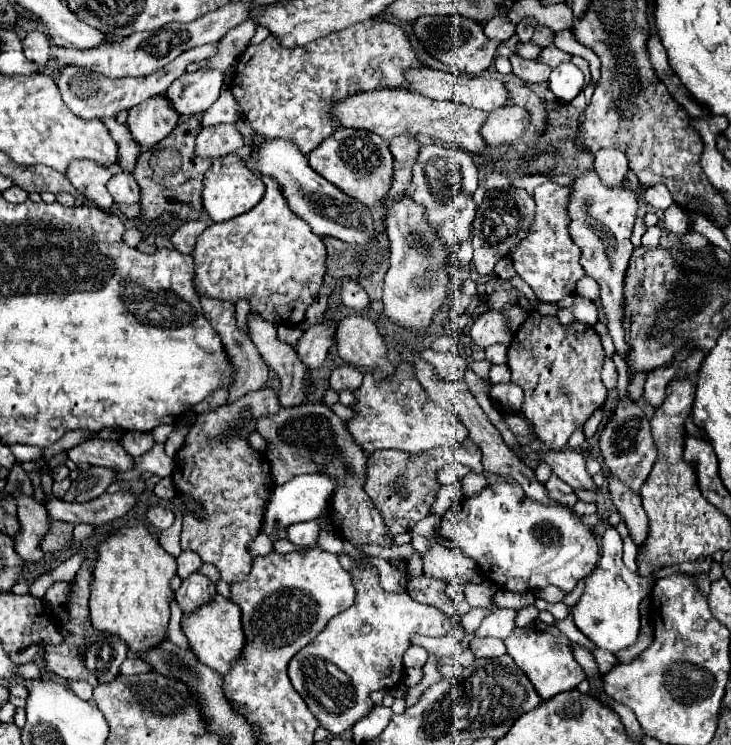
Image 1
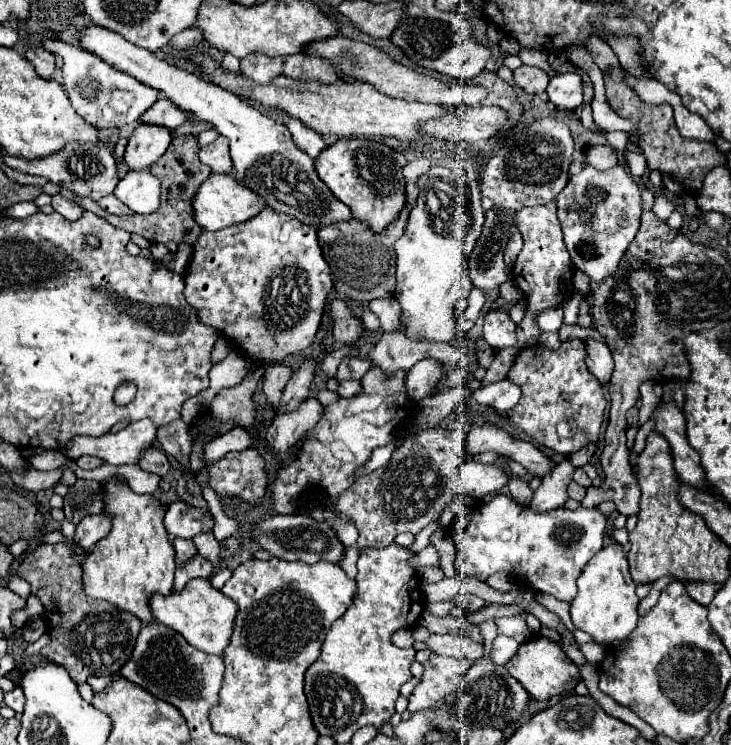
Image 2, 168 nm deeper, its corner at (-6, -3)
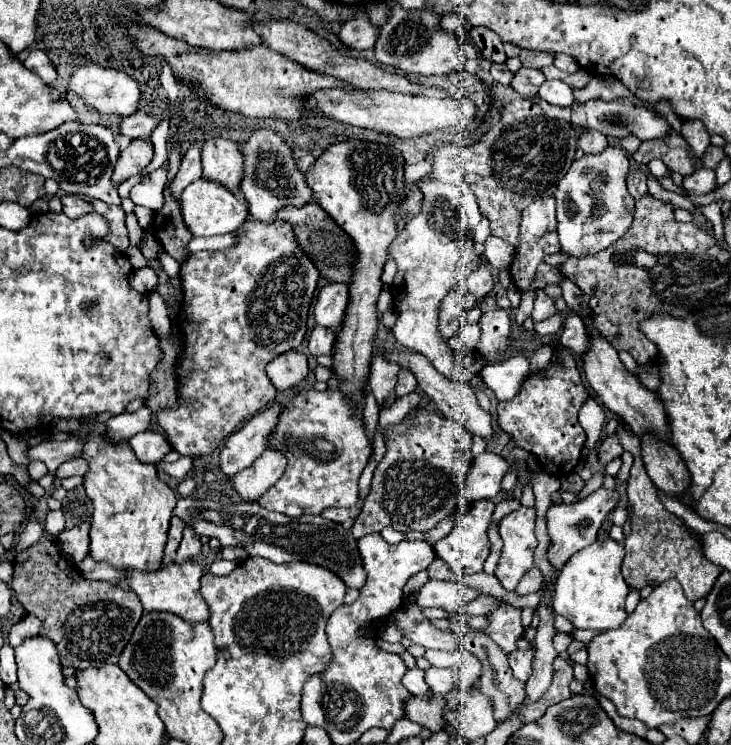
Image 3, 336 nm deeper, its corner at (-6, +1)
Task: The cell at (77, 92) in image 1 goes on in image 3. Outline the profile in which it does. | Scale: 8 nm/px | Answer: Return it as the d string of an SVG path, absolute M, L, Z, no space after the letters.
M96 64L78 66L76 72L70 78L68 90L78 94L84 100L86 106L98 110L100 114L120 116L120 118L134 114L138 110L138 104L140 104L140 98L142 98L140 84L132 76L128 76L122 70L110 70L110 68L102 68L102 66L96 66Z

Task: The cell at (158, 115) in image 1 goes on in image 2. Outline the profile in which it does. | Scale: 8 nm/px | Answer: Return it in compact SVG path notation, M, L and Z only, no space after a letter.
M136 126L124 152L124 162L130 170L148 170L170 146L172 136L164 126Z

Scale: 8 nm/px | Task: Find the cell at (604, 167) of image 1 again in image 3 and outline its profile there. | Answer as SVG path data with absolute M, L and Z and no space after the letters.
M588 130L586 134L580 136L578 144L586 154L600 154L600 150L608 148L608 138L596 130Z

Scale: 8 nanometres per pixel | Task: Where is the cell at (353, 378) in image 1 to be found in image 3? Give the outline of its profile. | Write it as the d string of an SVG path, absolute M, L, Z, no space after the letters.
M316 326L308 338L308 350L312 356L334 356L334 340L336 334L332 330Z

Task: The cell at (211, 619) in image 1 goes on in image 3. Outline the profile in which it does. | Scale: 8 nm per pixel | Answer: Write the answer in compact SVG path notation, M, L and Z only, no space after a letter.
M198 562L168 564L156 572L130 570L126 576L126 582L136 592L144 610L148 610L148 612L152 612L152 610L170 612L170 614L176 614L178 618L184 618L184 622L188 622L188 624L206 622L212 614L200 594L200 564Z

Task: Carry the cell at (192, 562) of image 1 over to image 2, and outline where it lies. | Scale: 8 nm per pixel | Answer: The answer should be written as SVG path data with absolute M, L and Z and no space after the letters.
M174 538L174 550L176 550L176 560L180 562L188 562L188 558L192 558L192 554L198 552L194 542L184 538Z

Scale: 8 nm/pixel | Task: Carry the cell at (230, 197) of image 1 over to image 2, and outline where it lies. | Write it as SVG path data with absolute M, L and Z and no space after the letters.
M210 174L198 188L192 200L192 208L194 208L196 224L204 230L216 232L226 226L242 224L254 218L264 208L264 202L260 202L260 198L252 194L252 190L244 190L244 186L240 186L240 182L236 182L236 178L232 178L230 174Z

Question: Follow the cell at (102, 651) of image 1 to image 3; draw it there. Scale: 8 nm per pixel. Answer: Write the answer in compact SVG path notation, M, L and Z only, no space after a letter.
M48 534L34 546L16 554L12 590L16 600L44 622L40 636L56 644L62 666L78 670L118 664L128 638L144 614L144 608L132 590L108 582L86 580L78 568L60 554L58 542Z

